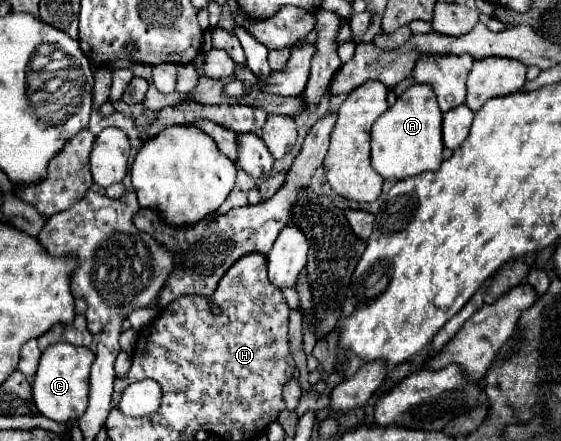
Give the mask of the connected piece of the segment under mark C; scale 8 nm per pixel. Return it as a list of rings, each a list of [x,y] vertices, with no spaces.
[[[56,343],[42,353],[38,371],[32,381],[32,397],[40,415],[64,423],[76,421],[84,415],[88,405],[88,371],[94,361],[94,353],[88,347],[76,347],[68,343]]]

